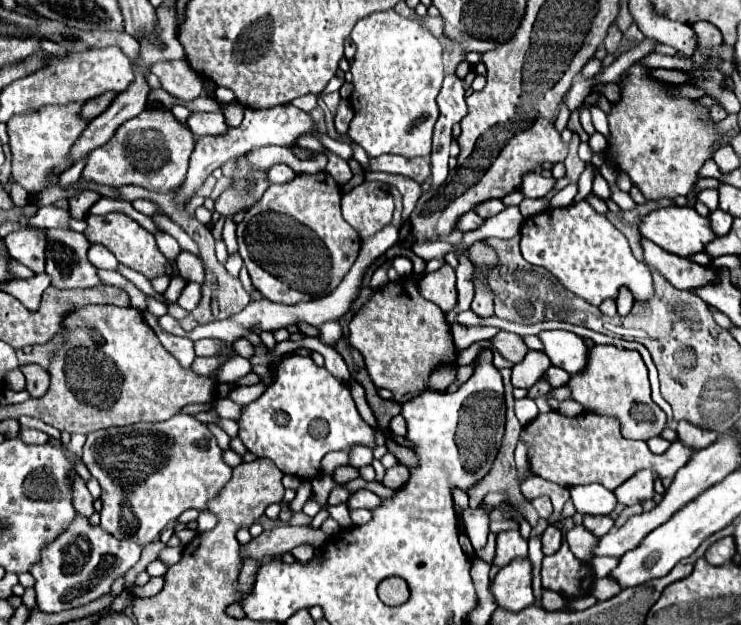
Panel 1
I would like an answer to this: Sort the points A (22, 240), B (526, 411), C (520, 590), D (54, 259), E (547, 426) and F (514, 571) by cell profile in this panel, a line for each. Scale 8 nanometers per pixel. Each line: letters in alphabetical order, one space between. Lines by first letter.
A
B
C F
D
E

